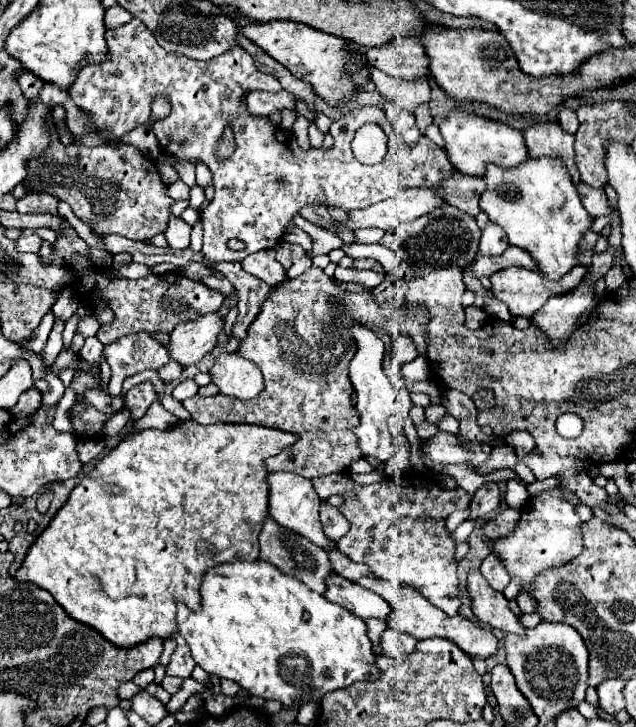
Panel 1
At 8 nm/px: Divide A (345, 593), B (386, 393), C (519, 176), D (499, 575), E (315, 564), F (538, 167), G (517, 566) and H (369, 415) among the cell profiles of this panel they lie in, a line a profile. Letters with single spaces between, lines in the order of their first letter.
A
B H
C F
D
E
G

